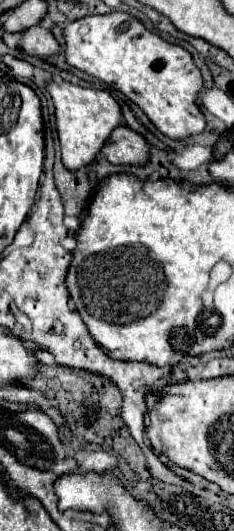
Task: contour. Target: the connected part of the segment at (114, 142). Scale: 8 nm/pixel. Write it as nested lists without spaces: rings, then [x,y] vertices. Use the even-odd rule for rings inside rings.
[[[117,126],[105,142],[101,156],[113,164],[145,164],[149,158],[149,144],[127,126]]]

